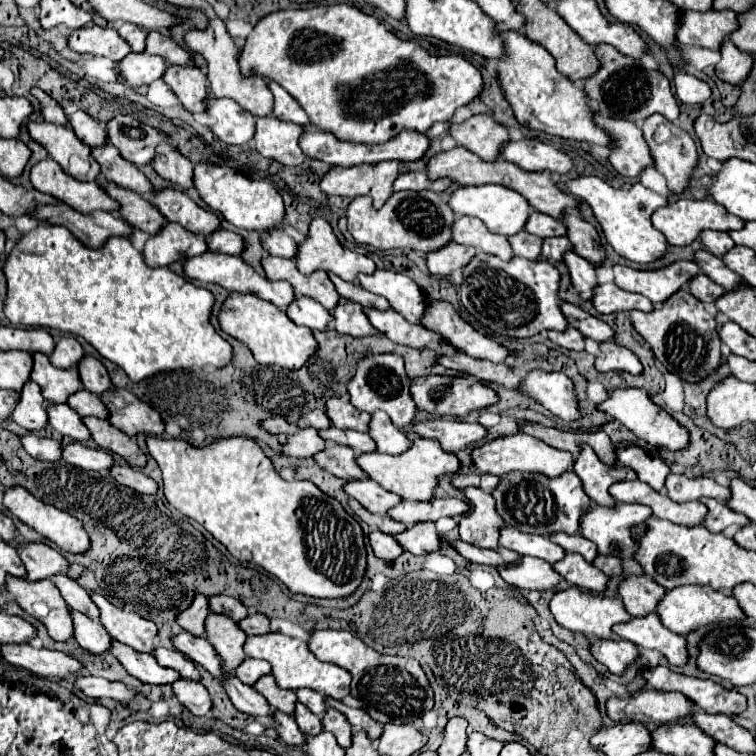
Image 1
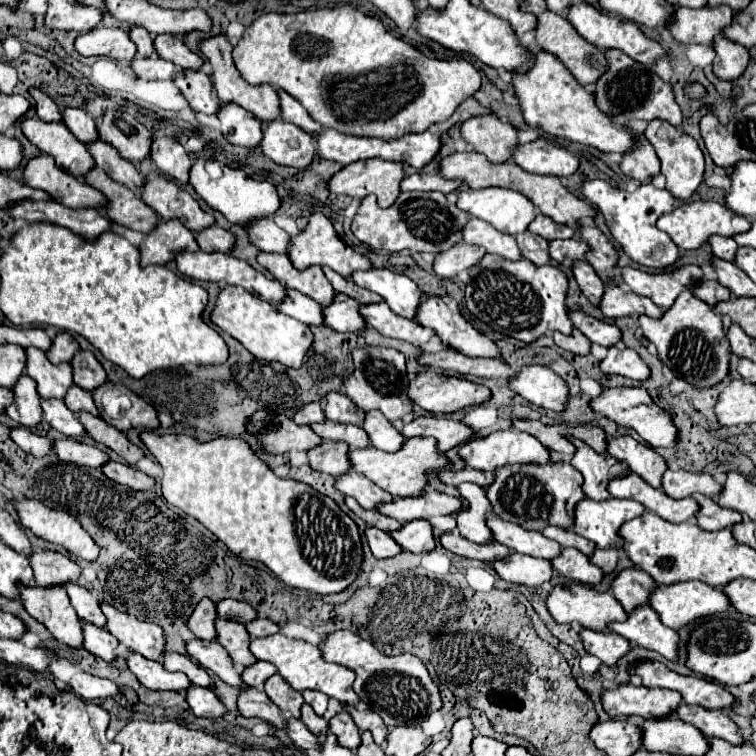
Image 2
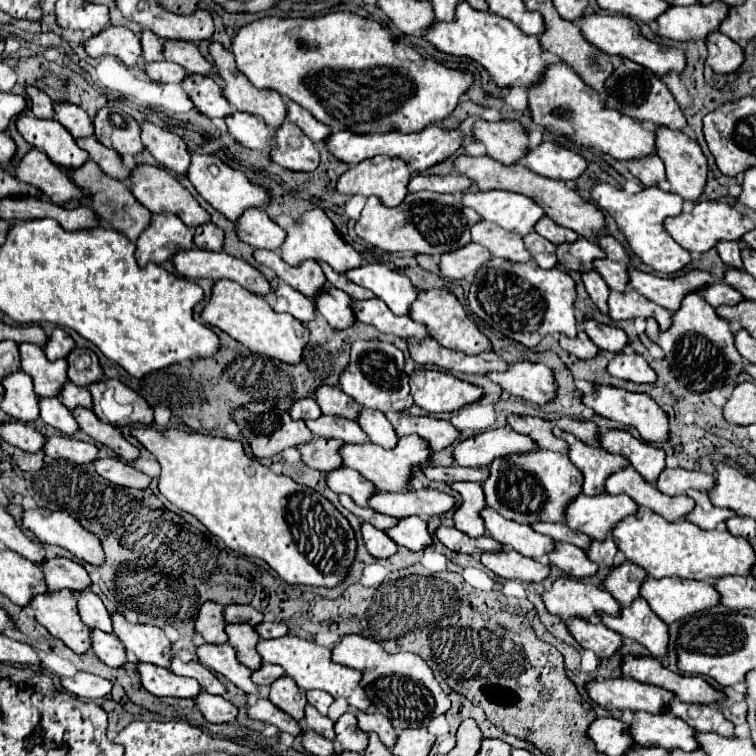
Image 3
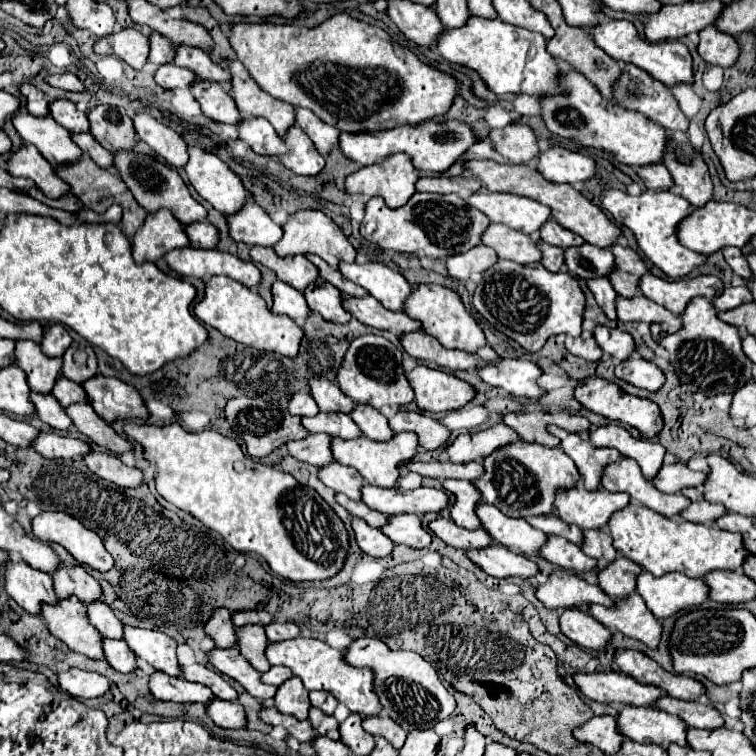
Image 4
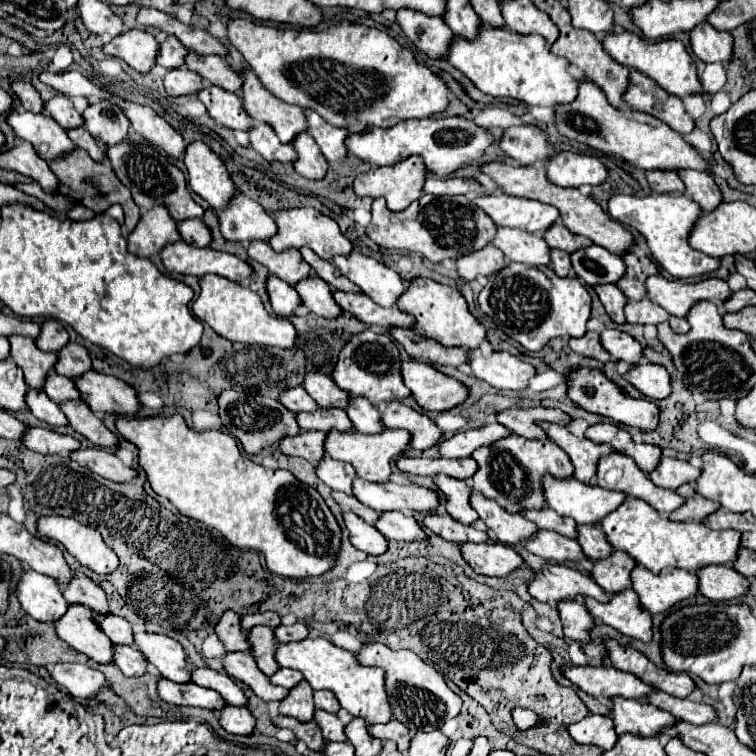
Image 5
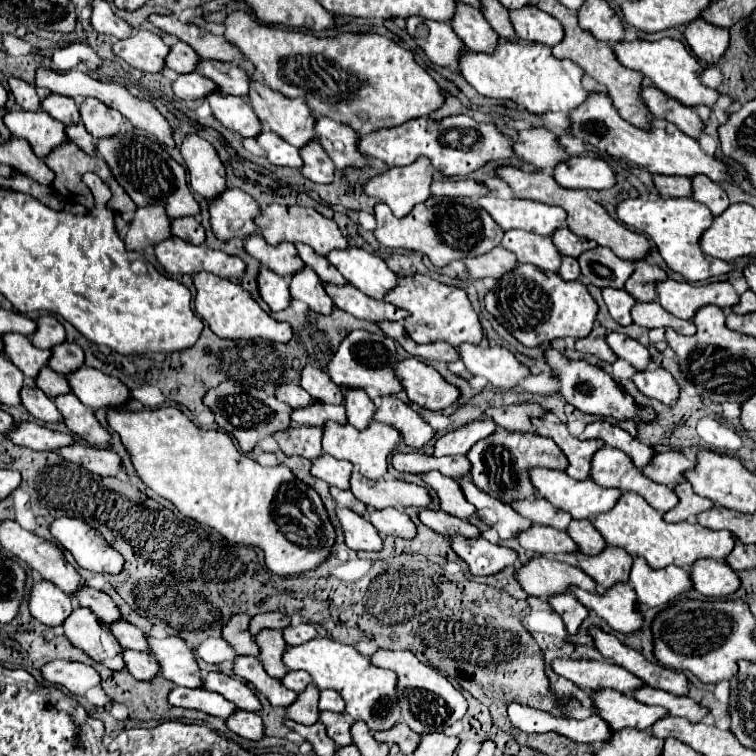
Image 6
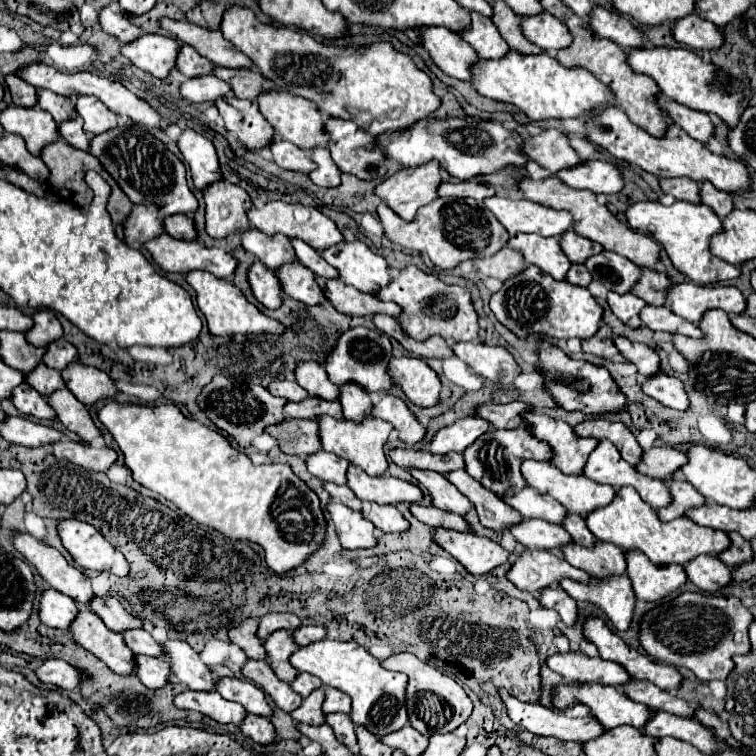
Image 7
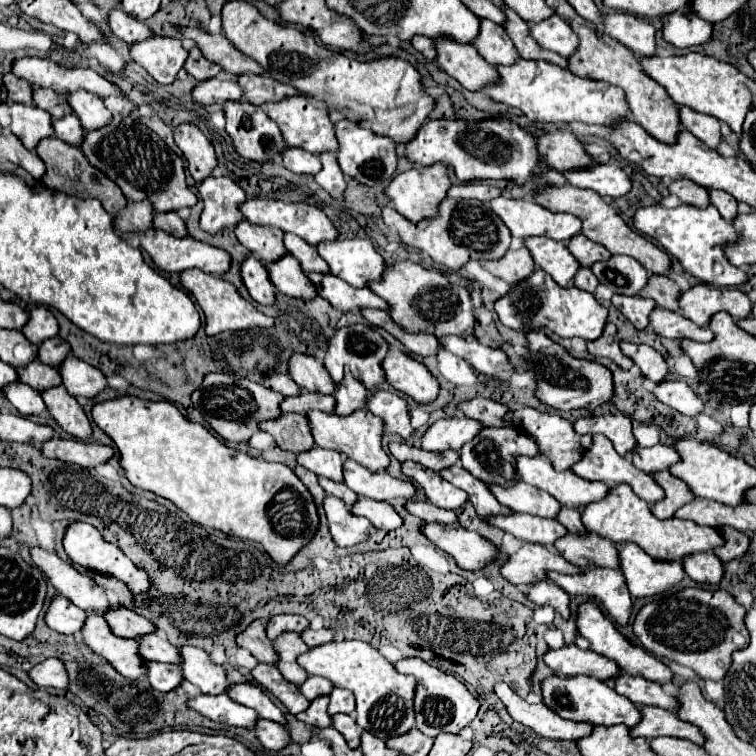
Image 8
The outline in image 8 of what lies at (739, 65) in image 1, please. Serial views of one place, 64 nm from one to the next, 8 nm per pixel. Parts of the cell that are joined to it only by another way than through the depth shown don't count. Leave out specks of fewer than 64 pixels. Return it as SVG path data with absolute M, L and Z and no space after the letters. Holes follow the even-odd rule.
M690 8L680 10L678 14L668 14L666 18L664 18L664 40L678 48L702 46L708 44L712 38L714 32L712 24L698 18L698 14L694 14Z

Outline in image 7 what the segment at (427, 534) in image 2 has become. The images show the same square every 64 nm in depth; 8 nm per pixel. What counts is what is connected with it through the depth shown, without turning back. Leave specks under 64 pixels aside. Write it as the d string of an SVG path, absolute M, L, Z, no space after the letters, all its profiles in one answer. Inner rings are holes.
M368 504L364 508L364 518L370 520L380 532L396 532L402 534L410 528L408 520L396 510L396 506L378 506L378 504Z

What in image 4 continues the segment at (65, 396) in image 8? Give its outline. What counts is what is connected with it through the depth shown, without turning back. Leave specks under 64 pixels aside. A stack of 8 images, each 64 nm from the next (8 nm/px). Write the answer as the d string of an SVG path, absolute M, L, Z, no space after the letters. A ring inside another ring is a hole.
M74 404L66 408L66 414L72 418L74 426L86 434L94 444L110 450L112 454L122 456L124 452L132 450L132 444L124 438L120 438L116 434L116 430L108 424L102 422L102 418L98 418L98 414L94 414L90 404Z

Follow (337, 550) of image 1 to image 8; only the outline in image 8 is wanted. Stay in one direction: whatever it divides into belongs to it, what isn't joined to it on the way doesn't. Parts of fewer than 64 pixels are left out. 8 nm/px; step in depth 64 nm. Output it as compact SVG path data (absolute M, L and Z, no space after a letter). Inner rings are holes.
M120 396L96 404L92 408L92 418L118 446L120 464L126 470L126 478L134 486L168 498L196 524L202 524L206 528L218 528L228 536L260 542L278 568L290 564L292 558L316 536L320 518L314 498L288 466L256 460L240 450L228 448L206 426L186 420L174 404L166 400L150 402L134 396Z

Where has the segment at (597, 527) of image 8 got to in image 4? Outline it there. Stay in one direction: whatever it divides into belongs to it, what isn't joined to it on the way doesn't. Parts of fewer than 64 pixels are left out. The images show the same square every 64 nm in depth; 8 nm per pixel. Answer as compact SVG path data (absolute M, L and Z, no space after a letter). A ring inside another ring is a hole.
M630 502L626 510L614 514L614 518L608 522L608 528L614 538L614 548L654 576L680 572L690 578L704 578L714 570L738 572L742 570L744 560L750 556L740 534L718 530L714 526L690 524L686 520L668 520L642 504L634 506L634 502Z

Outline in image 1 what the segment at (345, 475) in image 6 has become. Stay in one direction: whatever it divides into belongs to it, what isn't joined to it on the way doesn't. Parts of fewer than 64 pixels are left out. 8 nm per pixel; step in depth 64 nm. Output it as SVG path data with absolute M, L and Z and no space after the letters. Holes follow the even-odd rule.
M352 480L344 486L344 490L356 498L366 510L370 510L372 514L378 516L386 516L390 508L398 506L402 502L402 498L398 494L392 494L388 490L384 490L378 482L374 480Z

